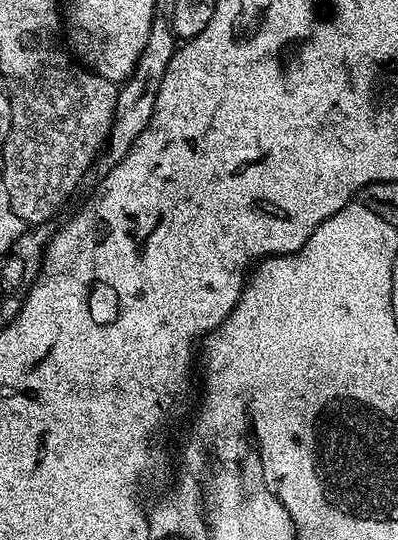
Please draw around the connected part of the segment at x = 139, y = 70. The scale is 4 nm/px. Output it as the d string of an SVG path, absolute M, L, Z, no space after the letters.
M154 24L147 36L147 42L139 60L135 64L132 75L125 79L118 89L118 102L114 112L114 120L111 124L107 153L103 161L106 167L114 166L135 144L135 140L147 128L147 124L153 115L155 108L155 96L159 92L159 84L163 80L163 72L167 72L167 64L171 60L175 49L175 38L168 25Z

